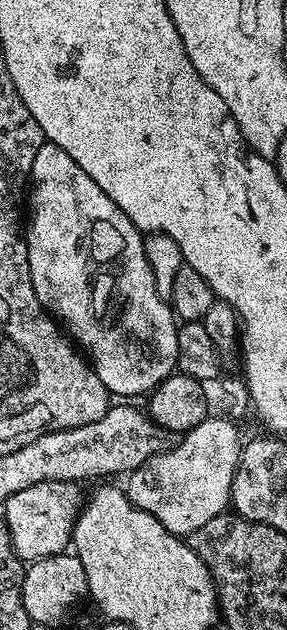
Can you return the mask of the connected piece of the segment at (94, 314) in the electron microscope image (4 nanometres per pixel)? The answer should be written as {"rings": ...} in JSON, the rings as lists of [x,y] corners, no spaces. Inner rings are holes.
{"rings":[[[46,140],[40,145],[30,185],[32,219],[27,219],[26,237],[30,276],[38,300],[91,362],[92,371],[109,395],[121,394],[124,400],[132,400],[135,394],[147,395],[177,369],[178,319],[154,288],[154,272],[146,260],[141,231],[58,144]]]}

